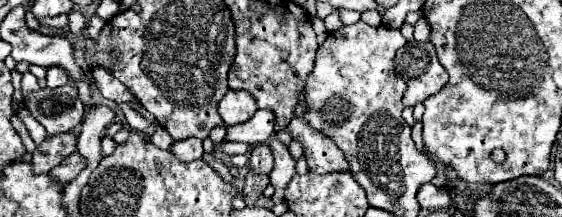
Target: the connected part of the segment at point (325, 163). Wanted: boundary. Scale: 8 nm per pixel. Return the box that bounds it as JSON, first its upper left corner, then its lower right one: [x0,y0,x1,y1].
[288,91,348,173]

